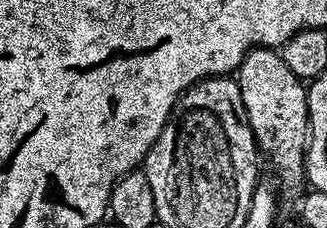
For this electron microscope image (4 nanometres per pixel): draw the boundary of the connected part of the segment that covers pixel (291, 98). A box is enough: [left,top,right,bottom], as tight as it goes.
[238,48,308,180]

